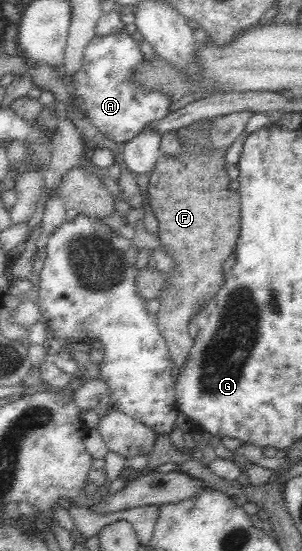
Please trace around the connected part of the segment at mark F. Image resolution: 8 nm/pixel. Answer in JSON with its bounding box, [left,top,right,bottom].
[147,110,255,370]

